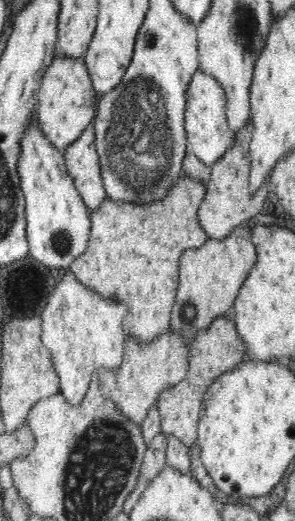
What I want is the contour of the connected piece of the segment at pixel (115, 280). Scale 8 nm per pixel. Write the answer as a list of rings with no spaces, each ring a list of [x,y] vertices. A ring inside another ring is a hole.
[[[182,175],[170,188],[166,198],[158,202],[132,206],[130,202],[128,204],[114,202],[106,196],[96,210],[89,212],[91,234],[88,247],[78,258],[75,258],[69,270],[84,286],[88,287],[88,290],[95,290],[102,298],[120,300],[127,306],[127,314],[123,322],[127,338],[131,336],[141,344],[148,344],[166,332],[179,283],[180,254],[188,248],[202,247],[209,240],[198,220],[198,210],[204,200],[206,189],[206,184],[203,182]]]

